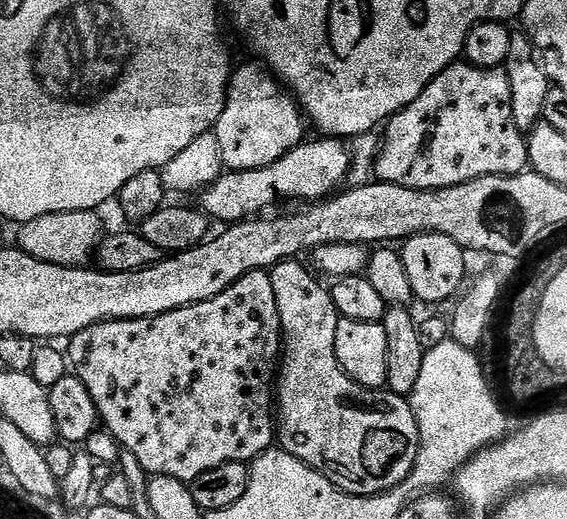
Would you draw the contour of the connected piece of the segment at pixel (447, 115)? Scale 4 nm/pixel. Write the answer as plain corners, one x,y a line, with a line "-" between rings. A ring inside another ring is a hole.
466,62
451,64
444,72
437,74
437,78
429,82
429,86
425,86
425,90
412,104
402,108
398,114
387,121
385,131
387,133
383,132
381,136
381,147
374,171
374,175
385,184
396,184
402,188
452,188
486,176
515,176
519,172
528,171
529,168
525,133
513,122
513,106
509,98
509,78
503,68
478,68

